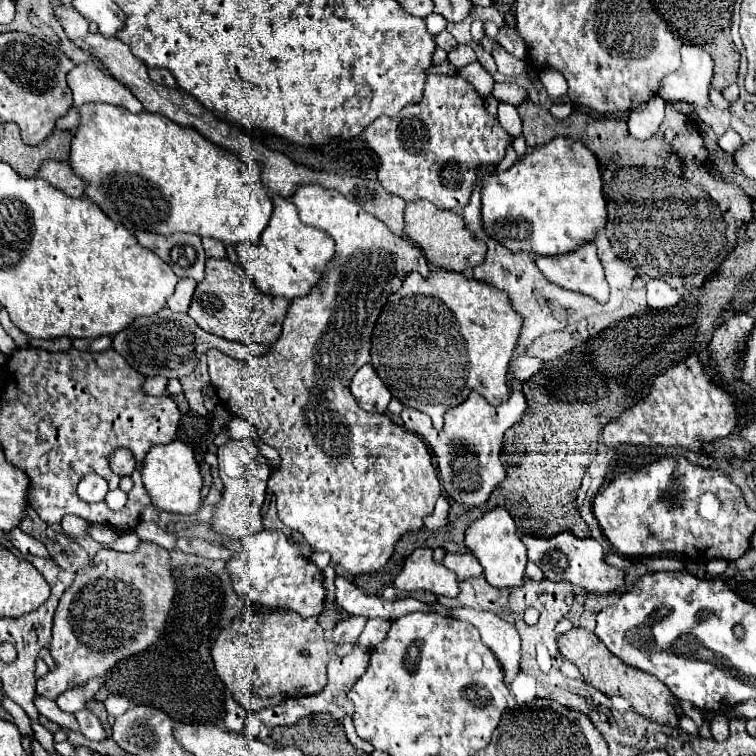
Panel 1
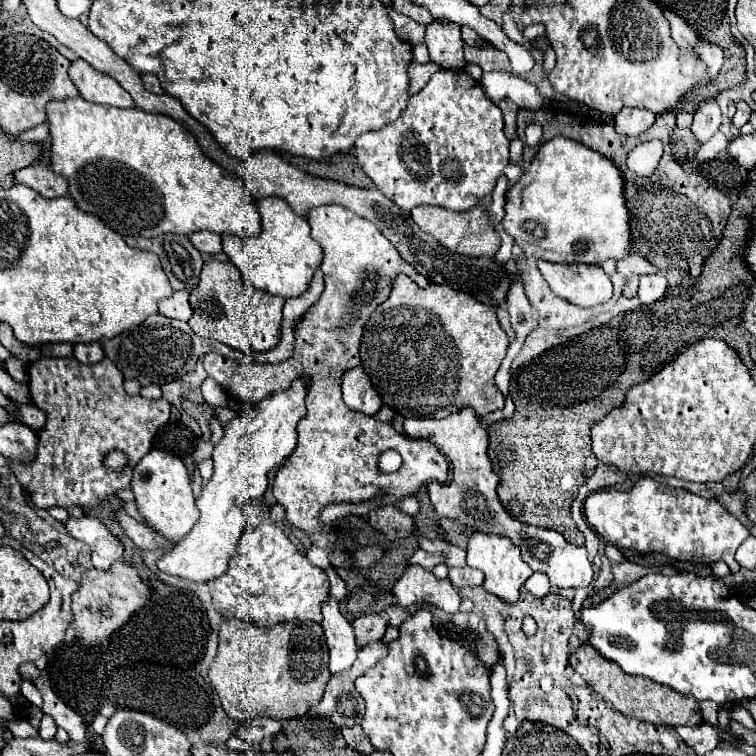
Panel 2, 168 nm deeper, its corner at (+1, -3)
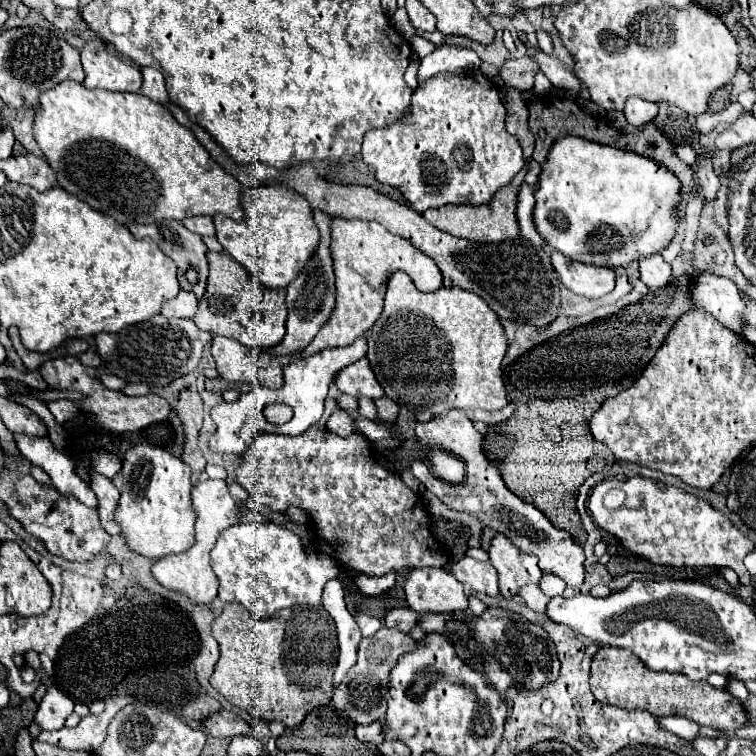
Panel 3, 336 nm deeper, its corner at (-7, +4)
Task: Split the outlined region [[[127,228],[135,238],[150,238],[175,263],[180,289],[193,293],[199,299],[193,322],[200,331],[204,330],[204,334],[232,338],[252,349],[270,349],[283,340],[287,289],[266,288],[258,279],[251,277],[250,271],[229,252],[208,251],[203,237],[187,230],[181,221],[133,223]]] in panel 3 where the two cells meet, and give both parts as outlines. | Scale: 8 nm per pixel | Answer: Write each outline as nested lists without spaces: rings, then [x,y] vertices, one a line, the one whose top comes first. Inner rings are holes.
[[[165,220],[156,221],[151,224],[133,223],[127,226],[129,232],[138,239],[148,237],[158,245],[166,257],[175,263],[177,269],[177,280],[179,287],[185,292],[193,293],[197,299],[201,299],[206,291],[209,276],[209,265],[207,262],[208,248],[204,244],[203,237],[187,230],[181,221]]]
[[[207,252],[209,276],[206,291],[199,299],[198,310],[193,322],[204,334],[225,336],[241,342],[252,349],[270,349],[277,346],[285,336],[285,324],[287,320],[287,306],[285,297],[287,289],[269,289],[262,285],[258,279],[251,277],[250,271],[240,262],[236,261],[229,252]]]

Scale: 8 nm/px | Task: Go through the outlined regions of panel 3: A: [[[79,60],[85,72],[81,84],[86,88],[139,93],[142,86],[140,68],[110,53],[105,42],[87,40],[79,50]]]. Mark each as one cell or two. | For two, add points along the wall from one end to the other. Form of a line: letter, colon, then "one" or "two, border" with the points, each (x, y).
A: one

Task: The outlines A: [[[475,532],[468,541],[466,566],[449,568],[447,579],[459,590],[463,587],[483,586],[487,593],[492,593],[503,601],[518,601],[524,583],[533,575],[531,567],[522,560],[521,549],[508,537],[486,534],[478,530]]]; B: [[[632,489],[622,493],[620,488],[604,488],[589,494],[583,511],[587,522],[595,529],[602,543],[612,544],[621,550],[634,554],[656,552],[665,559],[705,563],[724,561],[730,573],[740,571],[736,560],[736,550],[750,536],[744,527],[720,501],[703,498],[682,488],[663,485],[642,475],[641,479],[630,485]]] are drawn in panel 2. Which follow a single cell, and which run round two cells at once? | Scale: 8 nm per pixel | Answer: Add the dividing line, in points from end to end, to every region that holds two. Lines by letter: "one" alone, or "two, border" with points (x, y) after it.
A: two, border (467, 564), (479, 569), (483, 573), (483, 585)
B: one

